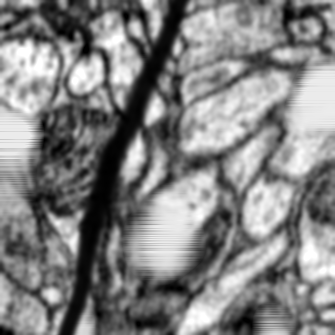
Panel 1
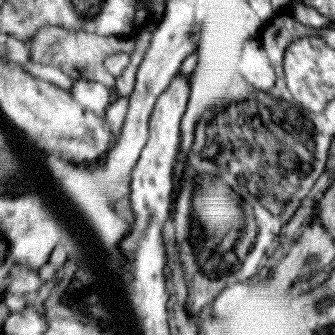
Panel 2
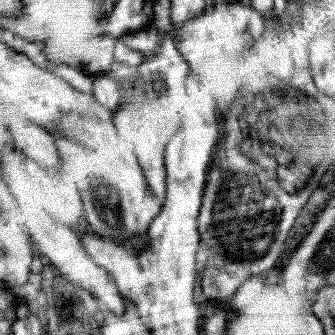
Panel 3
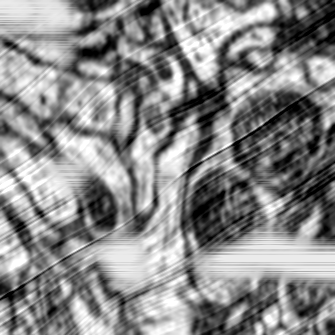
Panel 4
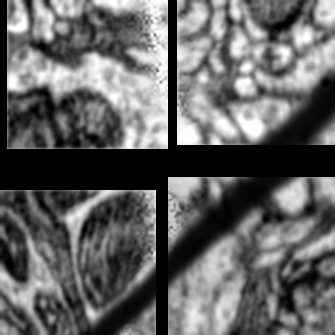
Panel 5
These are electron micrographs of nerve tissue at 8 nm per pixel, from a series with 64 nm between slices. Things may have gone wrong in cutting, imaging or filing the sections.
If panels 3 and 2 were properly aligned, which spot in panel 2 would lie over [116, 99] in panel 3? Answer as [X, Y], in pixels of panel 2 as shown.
[107, 100]

